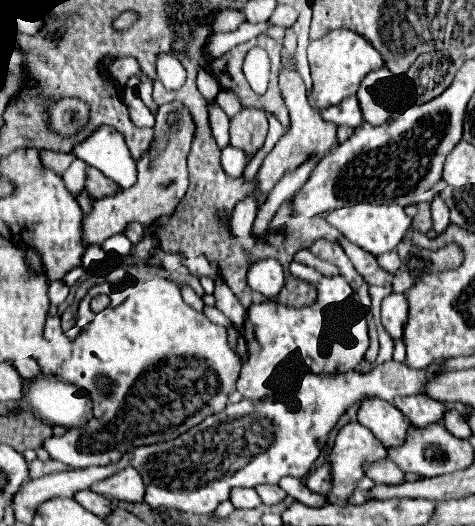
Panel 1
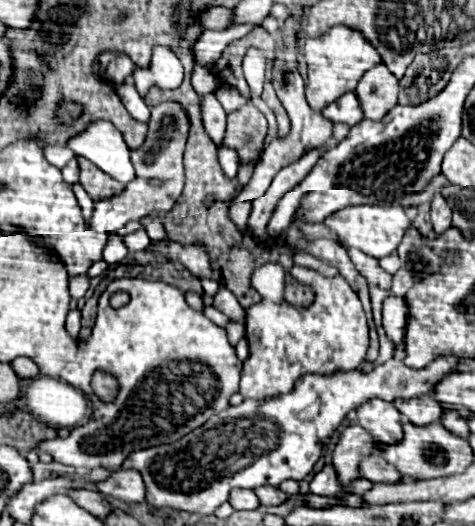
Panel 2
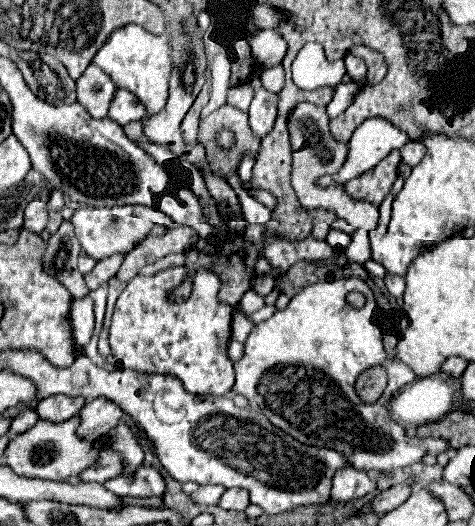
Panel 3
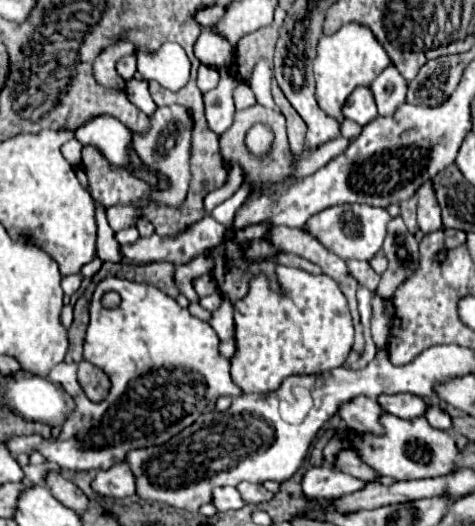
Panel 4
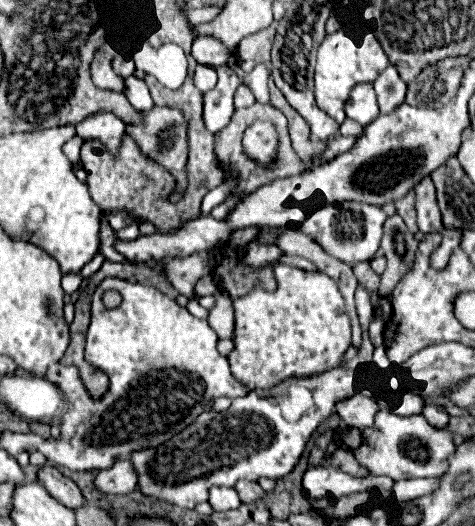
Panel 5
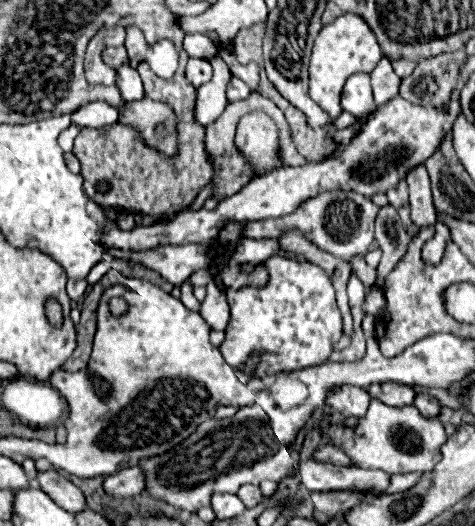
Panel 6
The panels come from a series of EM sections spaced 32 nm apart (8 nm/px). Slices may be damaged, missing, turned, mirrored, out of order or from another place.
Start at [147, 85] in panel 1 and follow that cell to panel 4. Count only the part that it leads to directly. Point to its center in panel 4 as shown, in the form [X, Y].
[170, 66]

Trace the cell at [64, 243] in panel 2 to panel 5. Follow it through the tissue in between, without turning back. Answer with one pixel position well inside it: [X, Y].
[35, 195]

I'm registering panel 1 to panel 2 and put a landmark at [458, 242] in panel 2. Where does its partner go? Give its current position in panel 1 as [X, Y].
[456, 240]

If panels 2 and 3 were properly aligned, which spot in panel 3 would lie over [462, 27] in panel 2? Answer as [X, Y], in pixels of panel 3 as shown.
[11, 26]

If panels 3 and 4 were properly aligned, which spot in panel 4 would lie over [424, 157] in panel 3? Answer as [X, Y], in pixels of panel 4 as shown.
[59, 157]

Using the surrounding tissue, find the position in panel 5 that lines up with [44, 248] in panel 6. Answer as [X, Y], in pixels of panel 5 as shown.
[38, 241]

